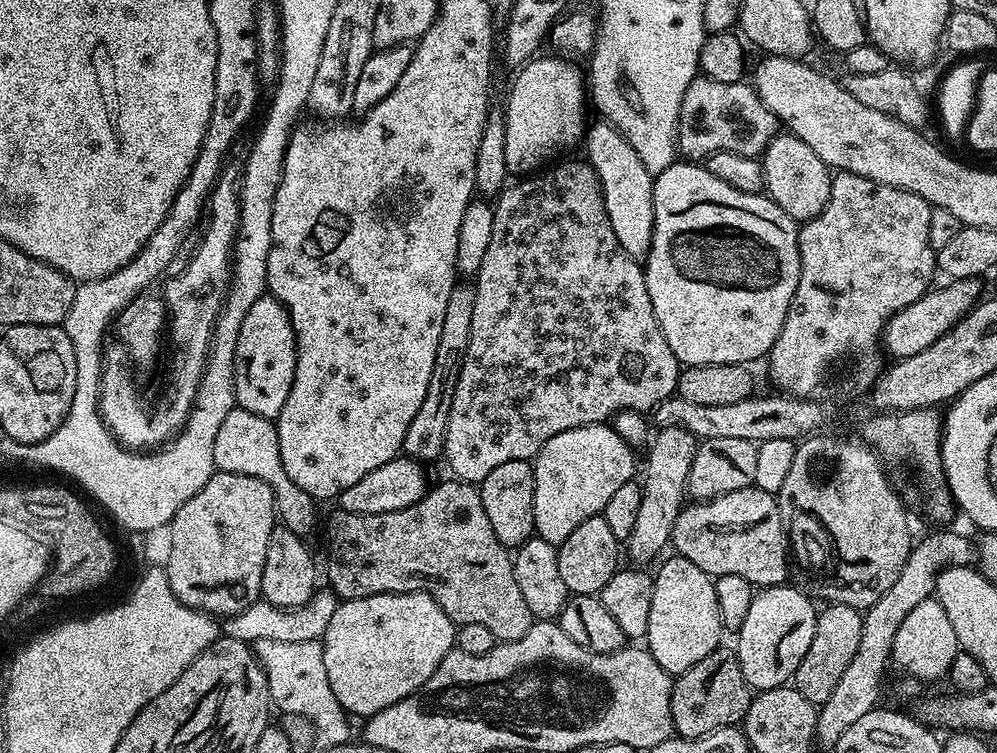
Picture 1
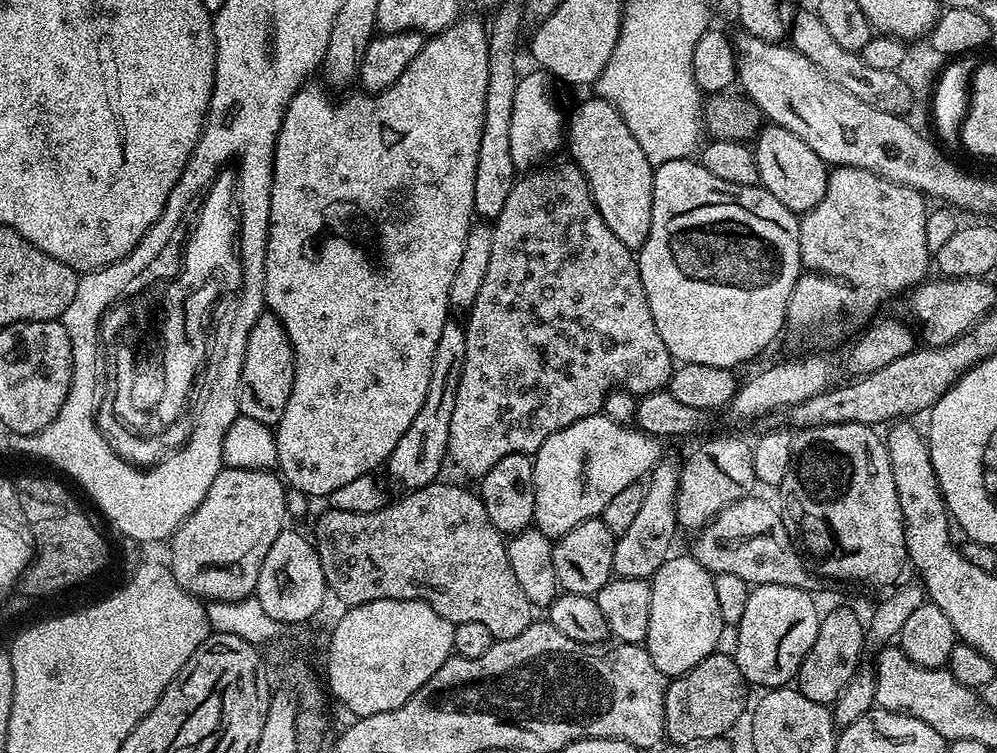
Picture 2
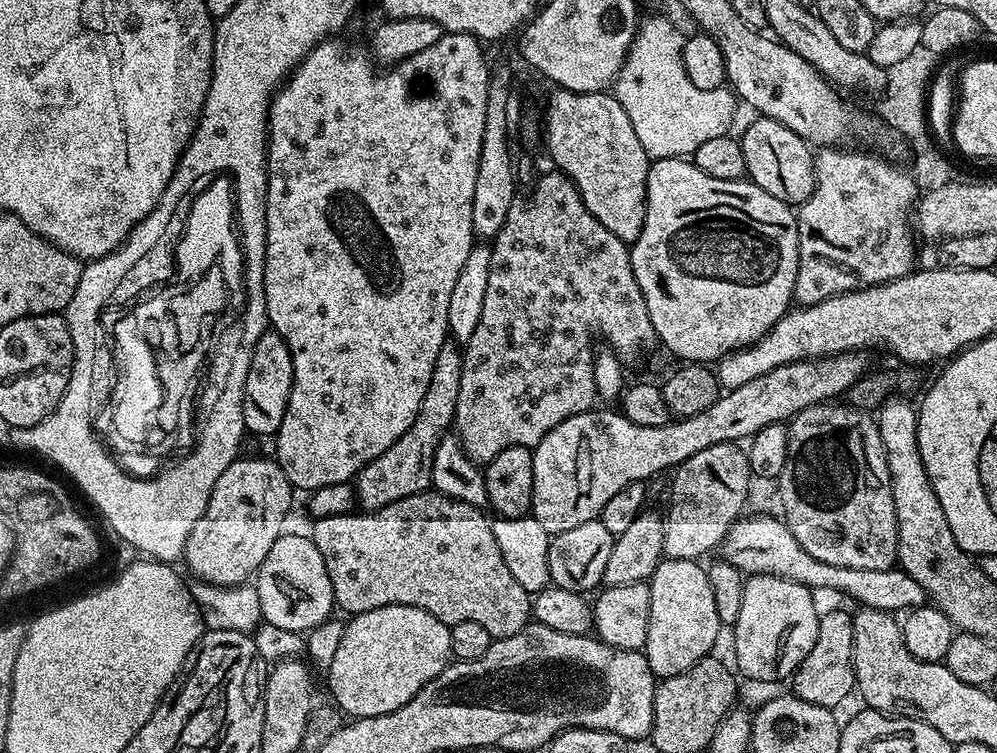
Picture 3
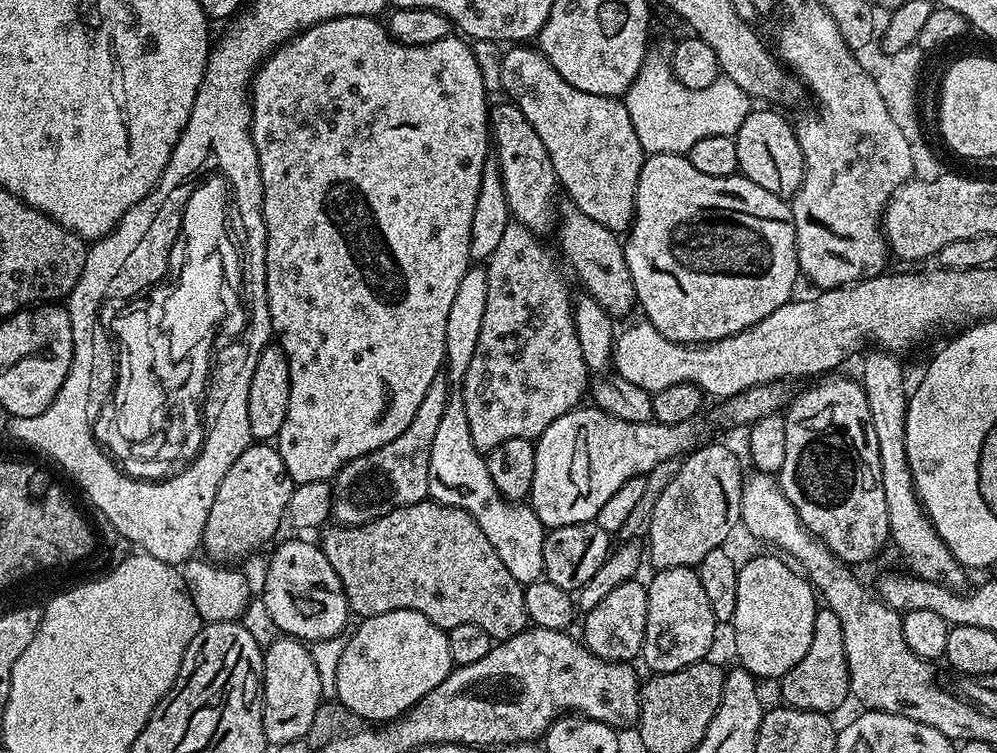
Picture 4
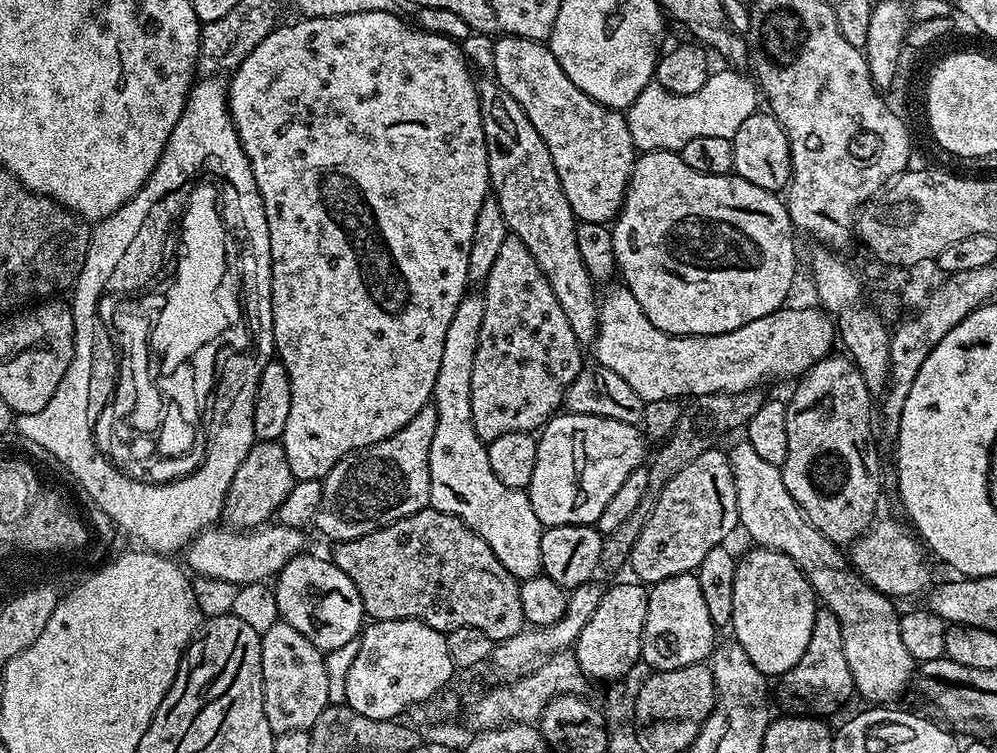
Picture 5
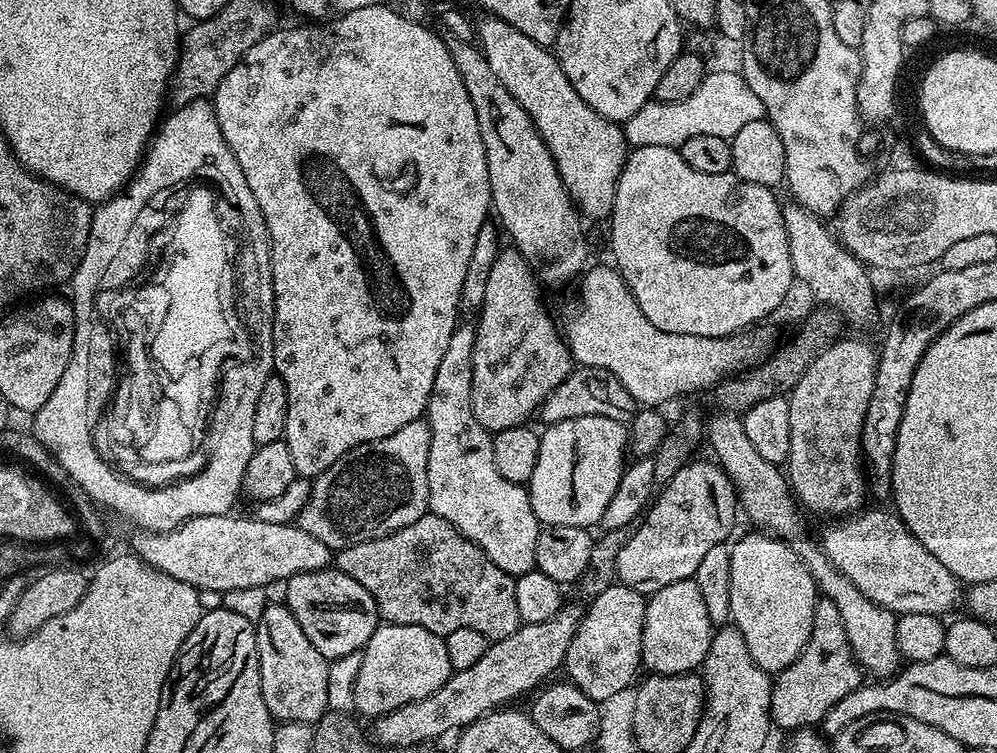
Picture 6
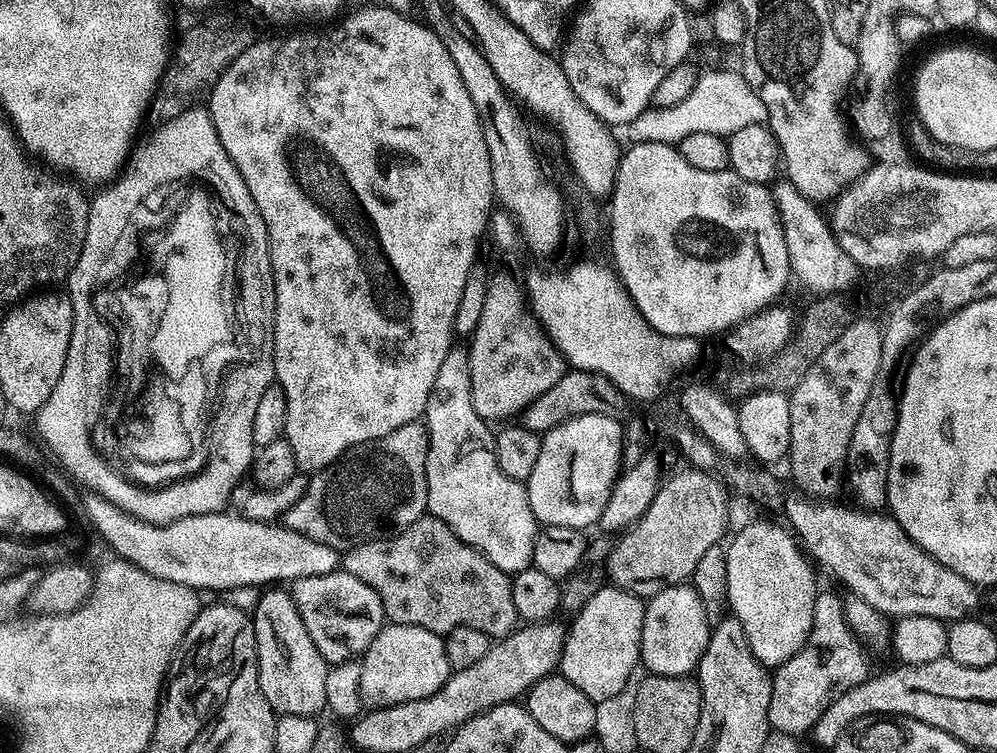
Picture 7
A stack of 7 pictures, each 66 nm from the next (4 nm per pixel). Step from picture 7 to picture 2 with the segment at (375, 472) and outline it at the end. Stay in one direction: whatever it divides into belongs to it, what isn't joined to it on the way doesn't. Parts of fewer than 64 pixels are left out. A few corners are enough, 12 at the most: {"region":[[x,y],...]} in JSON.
{"region":[[465,325],[442,326],[422,410],[386,461],[411,490],[448,456],[466,362]]}

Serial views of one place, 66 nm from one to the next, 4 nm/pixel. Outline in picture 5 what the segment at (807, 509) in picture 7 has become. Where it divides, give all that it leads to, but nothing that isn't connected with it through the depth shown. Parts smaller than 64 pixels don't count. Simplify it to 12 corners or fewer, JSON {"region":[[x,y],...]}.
{"region":[[877,519],[850,545],[851,567],[889,598],[933,583],[917,537]]}

